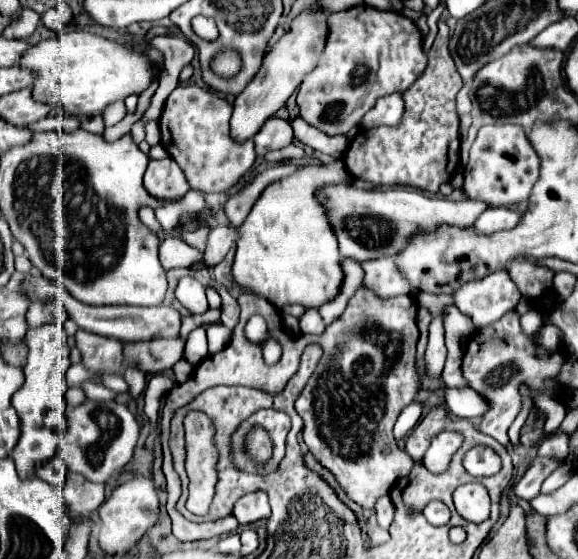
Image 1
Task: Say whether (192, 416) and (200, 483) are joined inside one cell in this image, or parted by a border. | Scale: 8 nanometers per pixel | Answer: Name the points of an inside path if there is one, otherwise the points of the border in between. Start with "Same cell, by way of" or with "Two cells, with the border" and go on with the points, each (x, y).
Same cell, by way of (195, 450)

